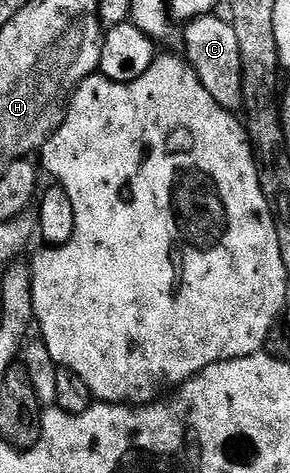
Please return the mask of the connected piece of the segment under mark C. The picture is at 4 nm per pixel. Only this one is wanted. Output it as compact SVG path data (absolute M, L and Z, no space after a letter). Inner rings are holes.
M216 16L197 17L196 20L189 21L183 26L184 50L182 53L198 75L202 87L210 91L212 98L224 109L236 111L244 104L244 76L238 35L234 35L231 20Z

